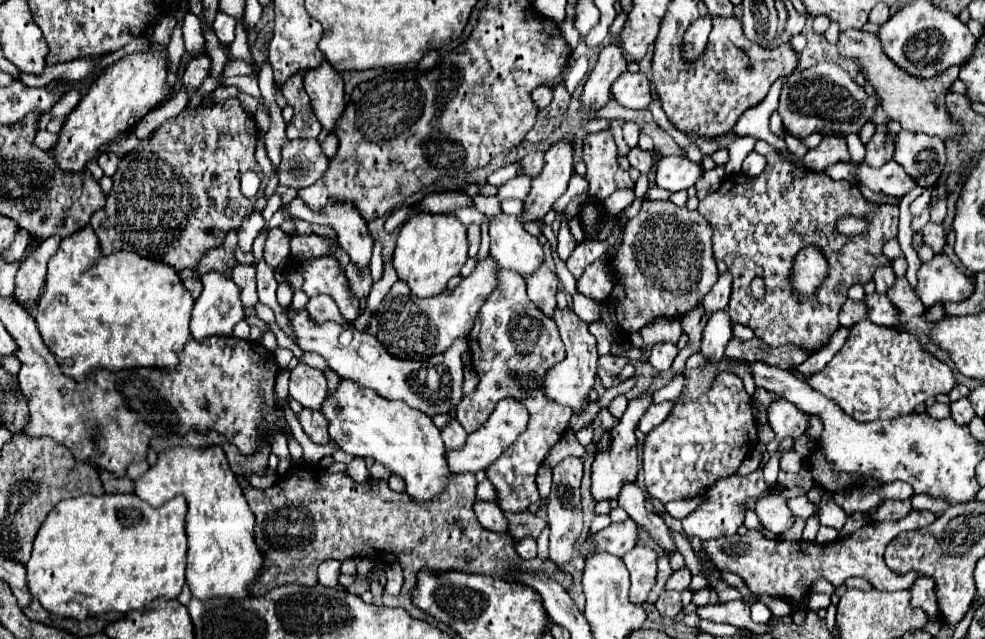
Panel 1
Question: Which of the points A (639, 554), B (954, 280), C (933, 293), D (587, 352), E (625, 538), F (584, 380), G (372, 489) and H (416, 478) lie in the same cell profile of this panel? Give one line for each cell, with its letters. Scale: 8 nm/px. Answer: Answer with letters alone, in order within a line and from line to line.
A
B C
D F
E
G
H

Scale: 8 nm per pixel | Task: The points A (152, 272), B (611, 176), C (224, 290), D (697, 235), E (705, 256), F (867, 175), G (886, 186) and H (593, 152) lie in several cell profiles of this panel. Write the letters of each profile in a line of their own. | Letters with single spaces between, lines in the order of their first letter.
A
B H
C
D E
F G

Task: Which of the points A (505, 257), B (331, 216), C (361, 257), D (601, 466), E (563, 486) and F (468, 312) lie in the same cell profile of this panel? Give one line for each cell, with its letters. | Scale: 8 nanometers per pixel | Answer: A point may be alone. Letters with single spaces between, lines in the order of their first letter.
A
B C
D
E
F

